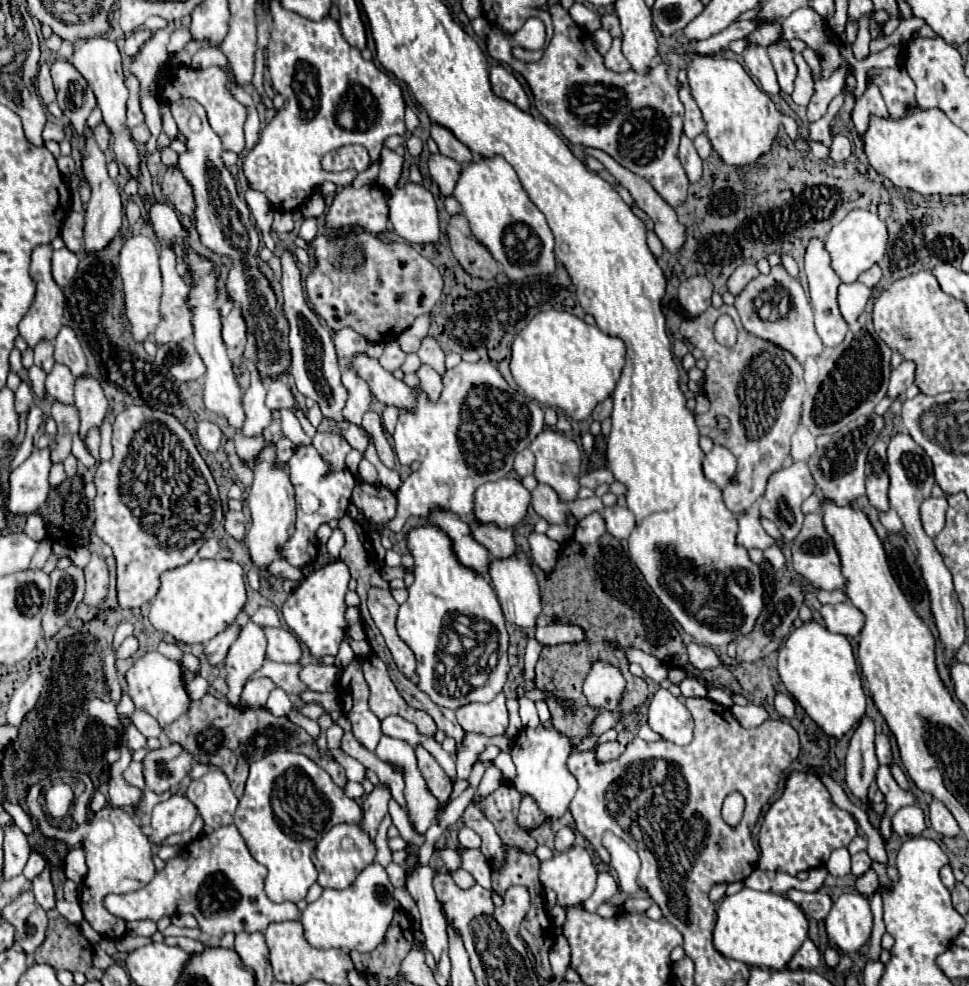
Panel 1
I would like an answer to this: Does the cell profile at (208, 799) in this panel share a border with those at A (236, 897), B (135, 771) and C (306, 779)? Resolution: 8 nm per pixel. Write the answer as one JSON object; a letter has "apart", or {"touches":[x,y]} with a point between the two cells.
{"A":{"touches":[222,826]},"B":"apart","C":{"touches":[234,811]}}

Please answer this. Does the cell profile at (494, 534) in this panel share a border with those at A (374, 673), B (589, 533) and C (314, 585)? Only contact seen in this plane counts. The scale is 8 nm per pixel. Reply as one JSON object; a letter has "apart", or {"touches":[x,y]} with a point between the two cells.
{"A":"apart","B":"apart","C":"apart"}

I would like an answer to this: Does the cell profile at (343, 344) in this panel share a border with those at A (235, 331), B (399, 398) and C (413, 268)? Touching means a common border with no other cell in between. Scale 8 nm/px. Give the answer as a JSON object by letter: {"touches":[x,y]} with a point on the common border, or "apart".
{"A":"apart","B":{"touches":[354,354]},"C":{"touches":[354,330]}}

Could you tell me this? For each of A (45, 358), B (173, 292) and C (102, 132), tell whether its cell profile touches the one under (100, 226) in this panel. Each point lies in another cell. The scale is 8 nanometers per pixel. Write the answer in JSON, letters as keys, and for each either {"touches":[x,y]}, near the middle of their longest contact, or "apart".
{"A":"apart","B":"apart","C":{"touches":[95,141]}}

